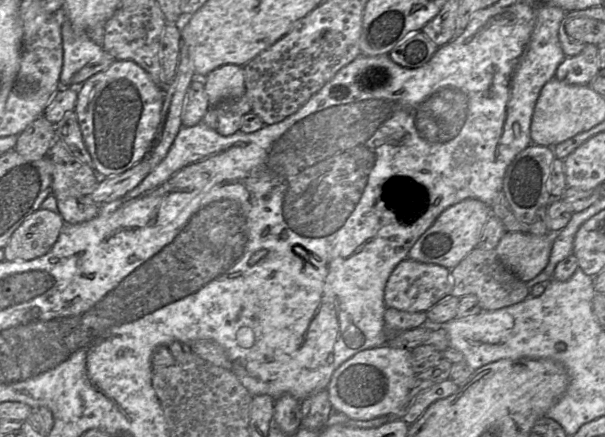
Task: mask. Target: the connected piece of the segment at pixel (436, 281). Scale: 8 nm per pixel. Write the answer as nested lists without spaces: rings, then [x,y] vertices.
[[[405,258],[394,268],[384,288],[386,308],[405,312],[427,312],[441,299],[451,294],[452,279],[449,269]]]

